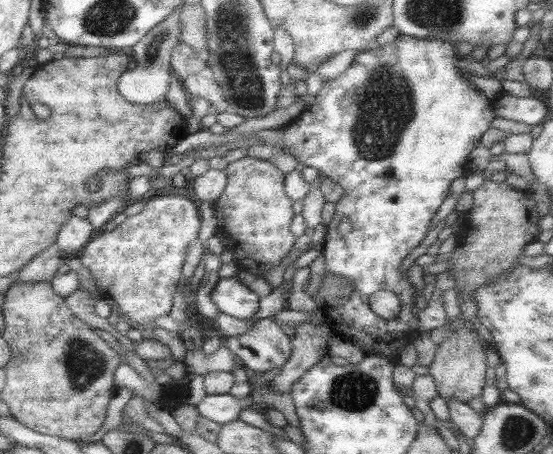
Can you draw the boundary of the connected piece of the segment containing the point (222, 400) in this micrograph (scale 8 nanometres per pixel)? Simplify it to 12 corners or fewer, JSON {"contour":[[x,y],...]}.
{"contour":[[207,395],[195,405],[220,425],[255,407],[251,396]]}

